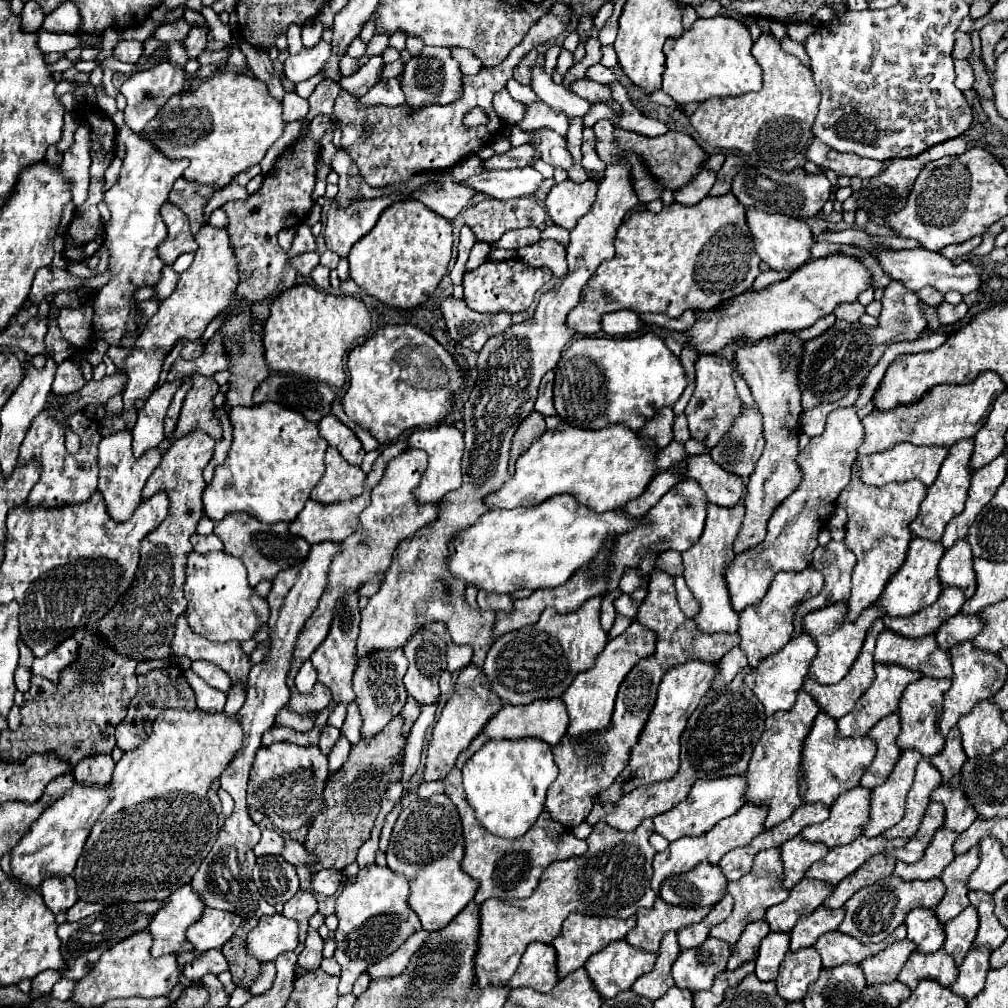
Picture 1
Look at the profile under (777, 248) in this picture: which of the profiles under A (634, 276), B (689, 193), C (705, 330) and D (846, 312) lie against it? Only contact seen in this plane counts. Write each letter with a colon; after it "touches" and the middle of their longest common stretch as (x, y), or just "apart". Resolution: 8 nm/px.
A: touches (751, 237)
B: apart
C: touches (802, 265)
D: apart

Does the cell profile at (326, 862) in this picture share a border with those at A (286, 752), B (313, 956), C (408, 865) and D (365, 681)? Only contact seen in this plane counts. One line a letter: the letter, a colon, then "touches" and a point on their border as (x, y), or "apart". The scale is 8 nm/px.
A: touches (323, 800)
B: apart
C: apart
D: touches (383, 727)

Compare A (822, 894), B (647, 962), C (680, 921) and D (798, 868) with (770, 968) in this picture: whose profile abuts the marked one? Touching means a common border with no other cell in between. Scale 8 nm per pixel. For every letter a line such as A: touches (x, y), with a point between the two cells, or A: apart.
A: touches (780, 930)
B: apart
C: apart
D: apart

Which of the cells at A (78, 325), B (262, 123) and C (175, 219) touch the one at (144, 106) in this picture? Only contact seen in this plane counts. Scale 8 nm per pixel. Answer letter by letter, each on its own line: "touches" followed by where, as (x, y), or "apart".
A: touches (132, 130)
B: touches (159, 108)
C: apart

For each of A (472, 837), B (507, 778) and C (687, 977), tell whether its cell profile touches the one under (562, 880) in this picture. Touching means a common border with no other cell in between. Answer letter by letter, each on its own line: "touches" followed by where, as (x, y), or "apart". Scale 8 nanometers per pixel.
A: touches (539, 878)
B: apart
C: apart

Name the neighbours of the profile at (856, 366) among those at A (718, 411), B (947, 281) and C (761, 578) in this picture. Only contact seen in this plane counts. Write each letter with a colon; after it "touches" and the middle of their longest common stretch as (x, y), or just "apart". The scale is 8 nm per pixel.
A: apart
B: touches (903, 285)
C: touches (886, 350)

